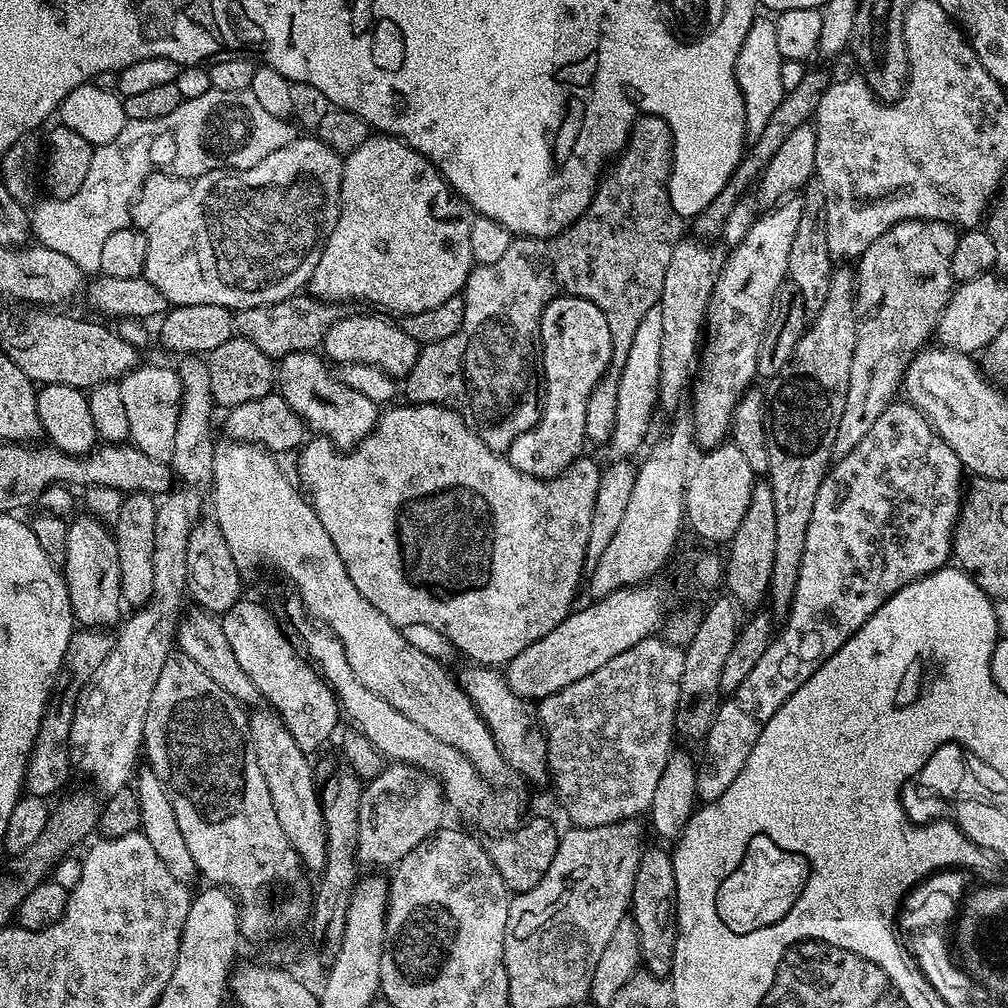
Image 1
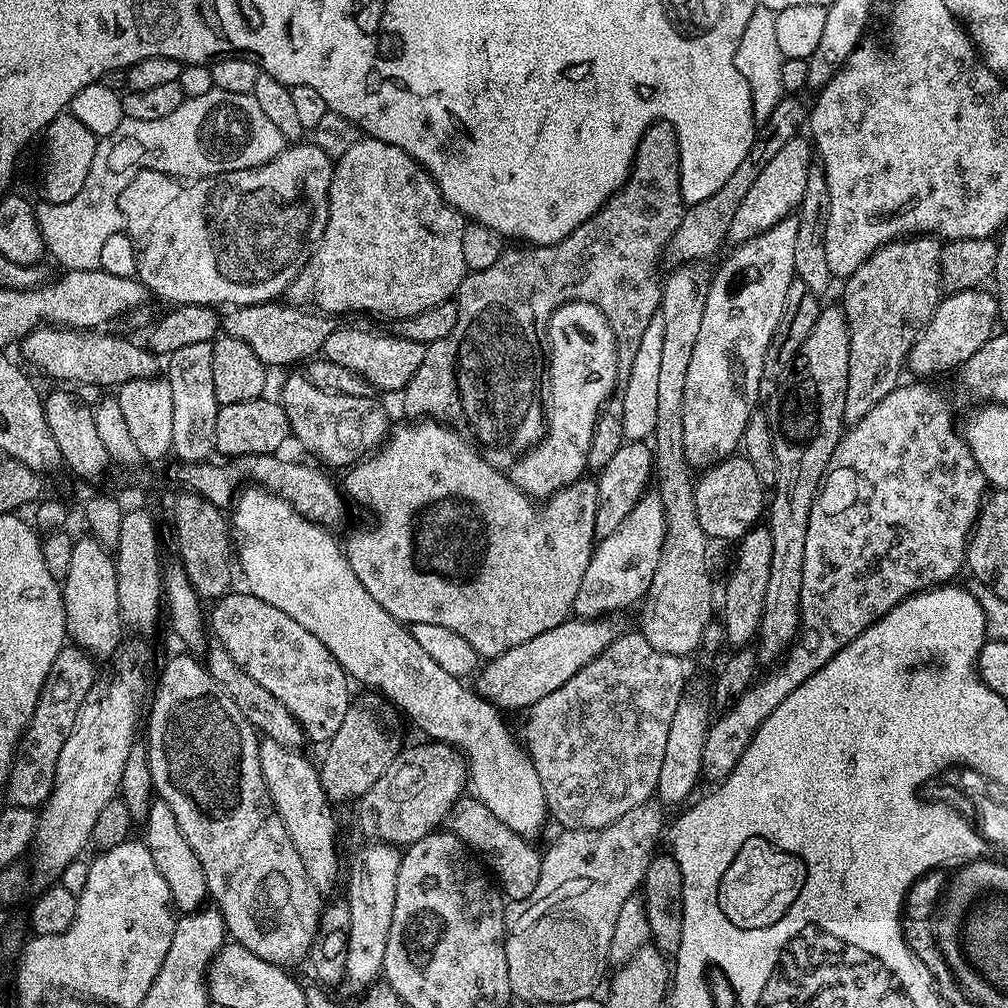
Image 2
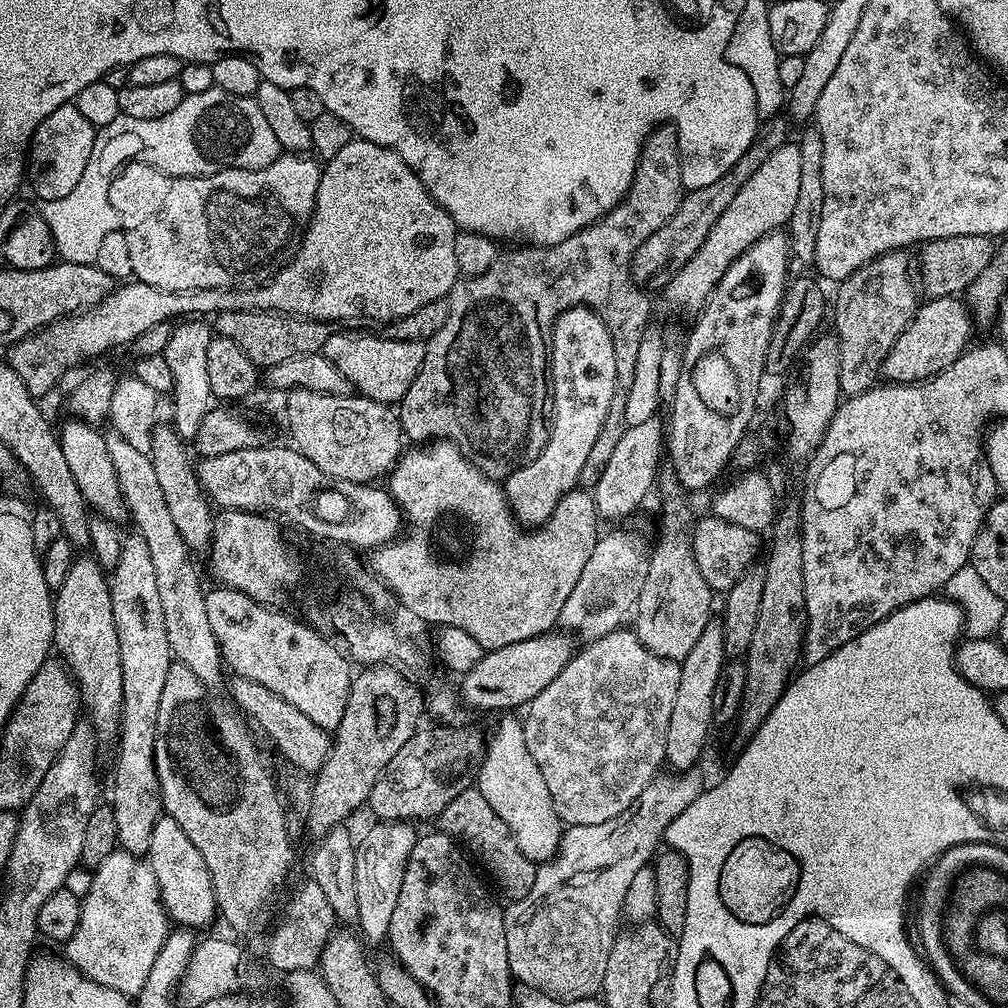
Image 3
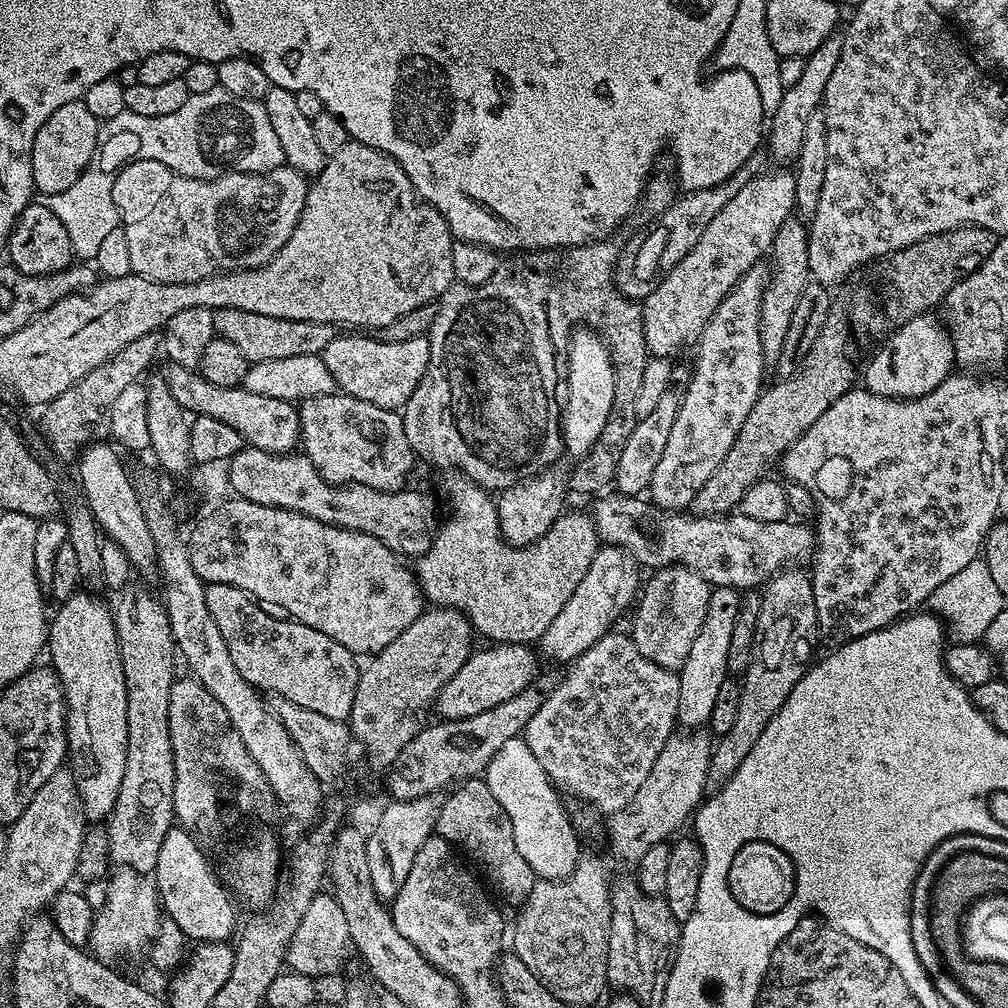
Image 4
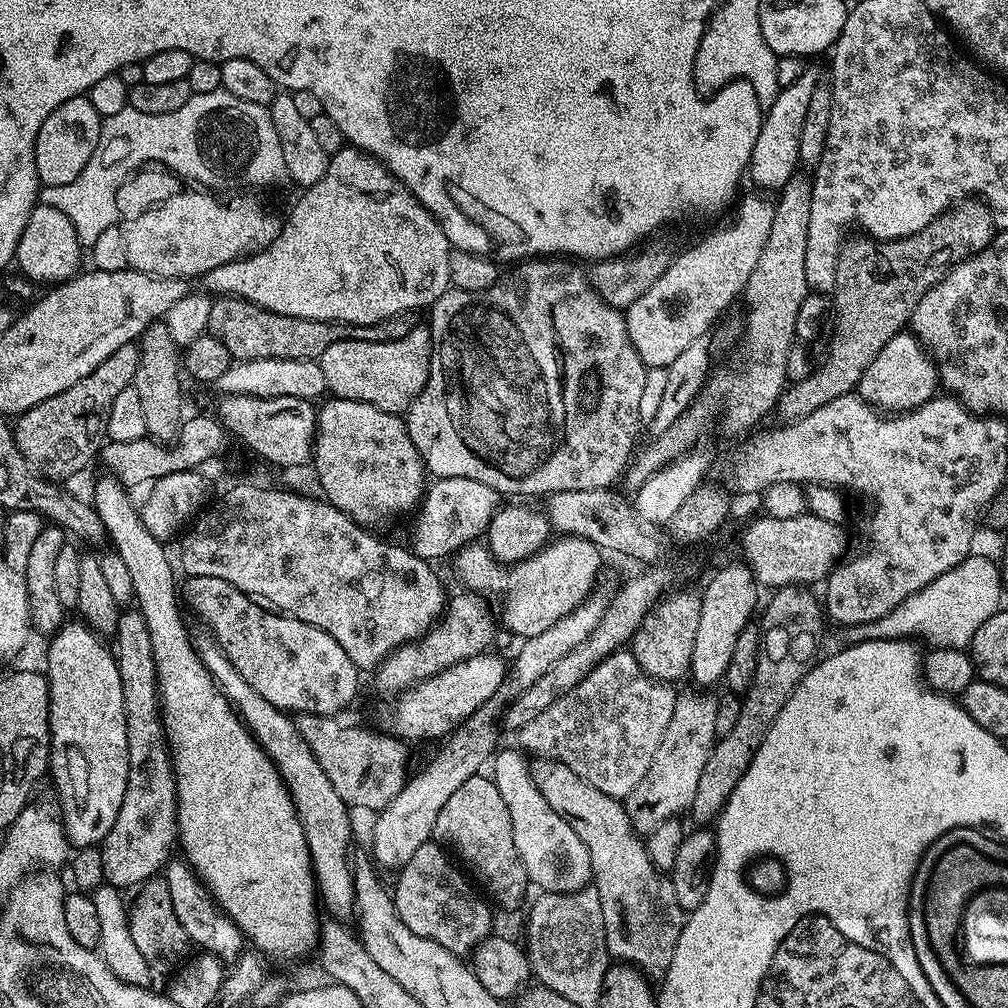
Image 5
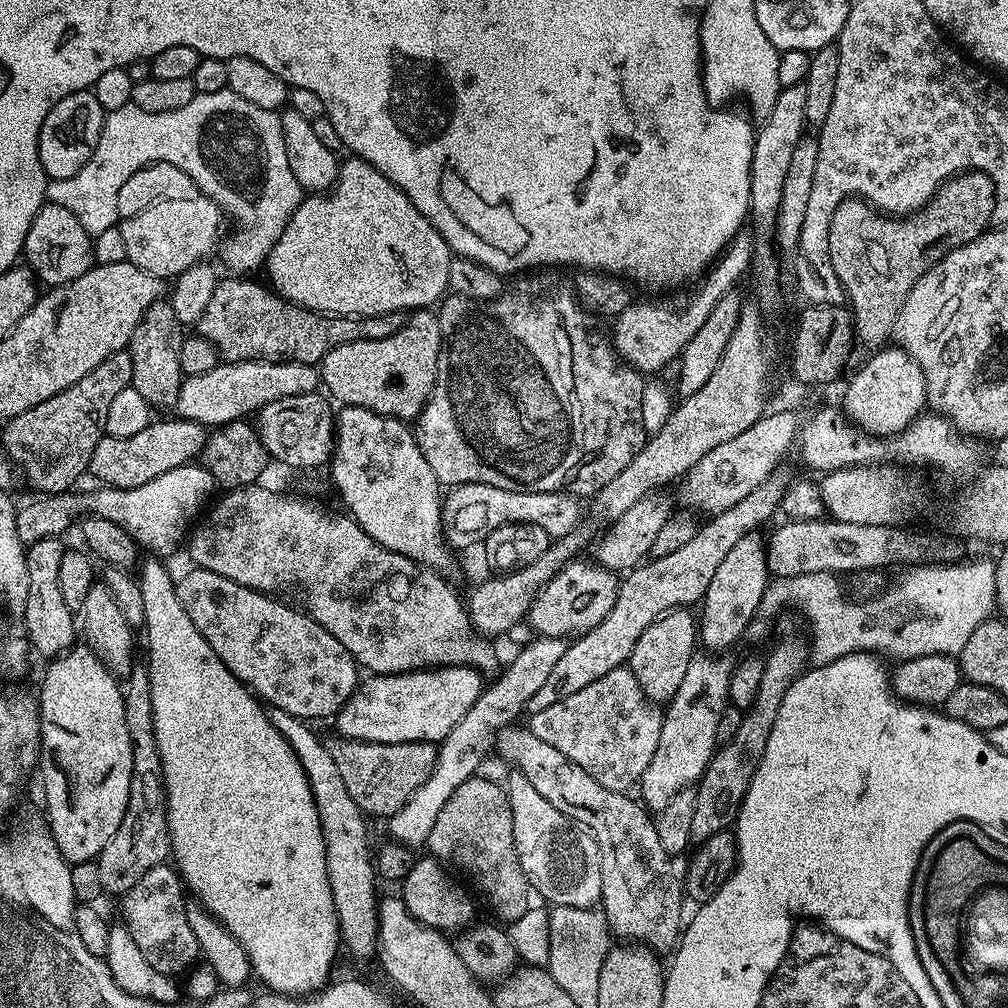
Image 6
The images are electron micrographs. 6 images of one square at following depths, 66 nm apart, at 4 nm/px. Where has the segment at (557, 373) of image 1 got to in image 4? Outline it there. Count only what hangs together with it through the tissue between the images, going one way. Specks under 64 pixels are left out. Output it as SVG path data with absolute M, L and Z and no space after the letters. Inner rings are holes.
M580 326L568 337L568 351L566 353L566 388L568 393L562 396L562 444L572 458L588 455L588 451L594 446L594 442L602 434L602 426L610 418L610 410L616 393L616 375L612 359L608 353L608 347L595 332L587 327ZM553 466L544 469L537 476L503 489L495 497L495 502L498 526L502 530L504 541L516 548L538 542L538 538L542 538L565 511L564 491L567 493L569 488L570 480L566 472L560 466Z

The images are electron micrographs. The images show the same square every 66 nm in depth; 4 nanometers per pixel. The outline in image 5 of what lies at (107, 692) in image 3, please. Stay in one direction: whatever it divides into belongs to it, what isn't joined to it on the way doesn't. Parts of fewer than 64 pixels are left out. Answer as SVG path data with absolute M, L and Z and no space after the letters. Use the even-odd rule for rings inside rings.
M65 622L60 625L57 632L51 633L48 644L48 725L50 726L50 742L52 743L52 753L48 756L48 766L50 769L50 780L56 787L55 795L58 797L60 813L64 819L64 832L68 835L69 845L73 849L91 848L99 845L110 834L110 826L114 826L114 818L118 818L118 810L124 801L126 794L126 778L128 777L128 743L126 742L126 710L122 702L122 678L118 674L116 658L111 647L103 644L101 637L88 627L87 623L71 624Z

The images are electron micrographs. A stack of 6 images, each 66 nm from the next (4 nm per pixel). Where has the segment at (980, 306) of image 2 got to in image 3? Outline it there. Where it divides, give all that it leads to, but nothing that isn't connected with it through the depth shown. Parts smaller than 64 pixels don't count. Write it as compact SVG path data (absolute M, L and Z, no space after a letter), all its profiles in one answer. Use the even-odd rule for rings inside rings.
M956 296L928 298L916 310L916 316L898 334L898 342L886 354L882 376L894 384L914 384L937 376L950 362L954 362L969 347L974 321L968 305Z

